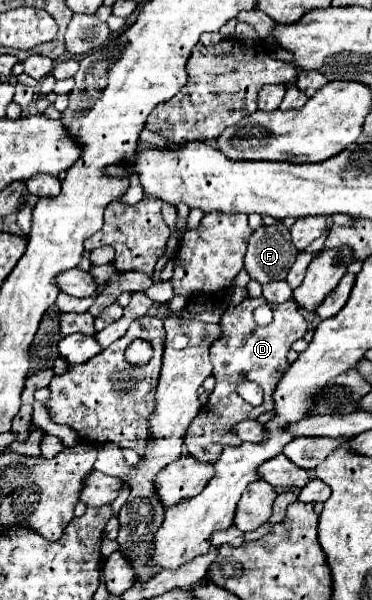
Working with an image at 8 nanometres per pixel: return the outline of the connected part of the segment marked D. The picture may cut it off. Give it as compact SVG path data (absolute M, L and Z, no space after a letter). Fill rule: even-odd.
M247 297L239 305L227 307L225 313L221 315L221 321L219 321L221 337L215 339L211 345L213 377L217 379L217 385L215 385L213 393L209 395L207 405L191 421L191 425L183 437L189 453L197 459L213 463L221 455L223 445L239 445L241 443L241 439L219 439L219 433L229 433L231 425L245 421L245 419L257 419L265 411L273 411L271 393L273 393L279 377L283 375L283 369L289 365L285 355L291 349L291 343L305 335L307 321L299 313L297 303L291 299L291 301L279 303L279 305L273 303L271 305L273 321L265 327L259 327L253 319L253 311L265 303L267 303L265 297L257 297L257 299ZM243 381L253 381L253 383L261 385L261 389L265 391L263 405L253 407L239 397L237 385Z

